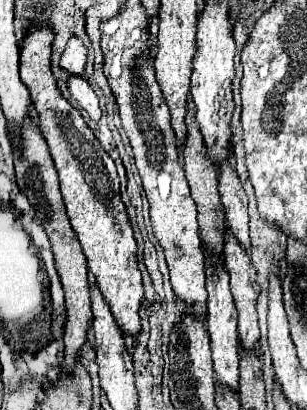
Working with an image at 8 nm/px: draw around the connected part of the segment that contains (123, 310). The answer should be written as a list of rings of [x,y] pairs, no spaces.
[[[37,22],[25,32],[19,54],[21,54],[21,80],[29,88],[31,102],[39,114],[39,126],[43,138],[49,144],[55,168],[61,180],[61,194],[71,218],[71,226],[79,236],[83,252],[89,262],[89,272],[95,276],[107,304],[117,318],[123,332],[137,338],[141,330],[139,306],[143,300],[141,272],[137,268],[137,244],[129,224],[129,216],[119,196],[119,178],[115,162],[101,148],[93,130],[85,124],[81,114],[63,98],[57,88],[57,80],[51,72],[51,46],[55,34],[51,24]]]

